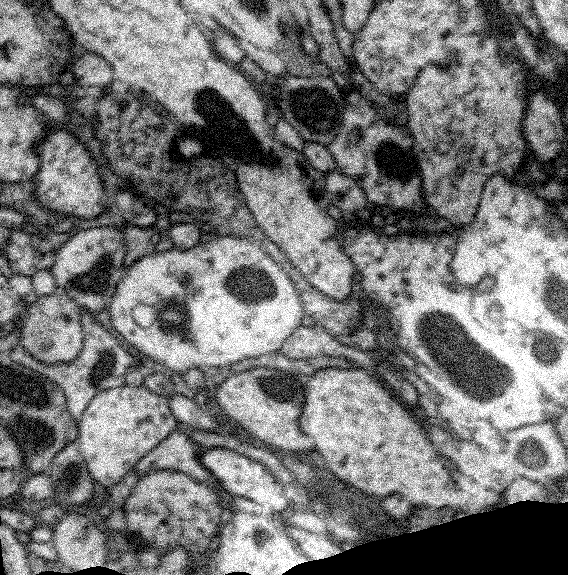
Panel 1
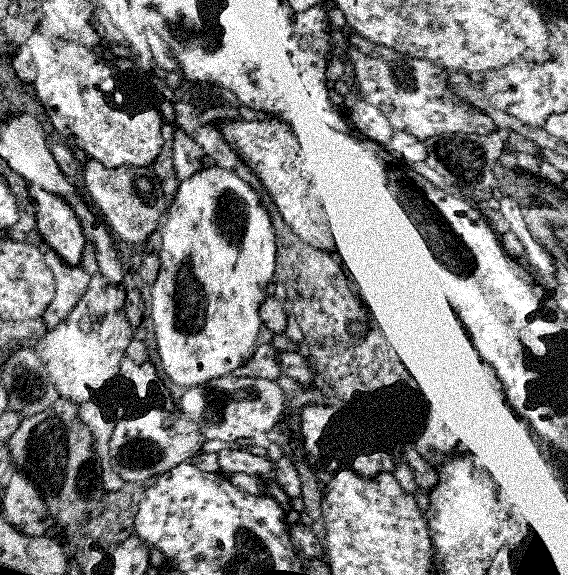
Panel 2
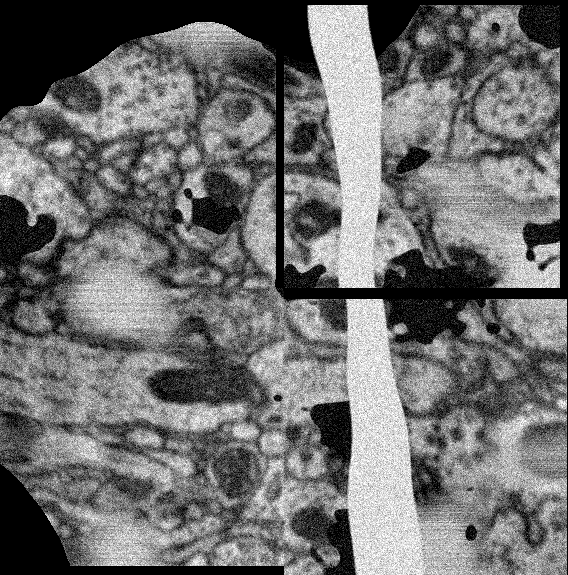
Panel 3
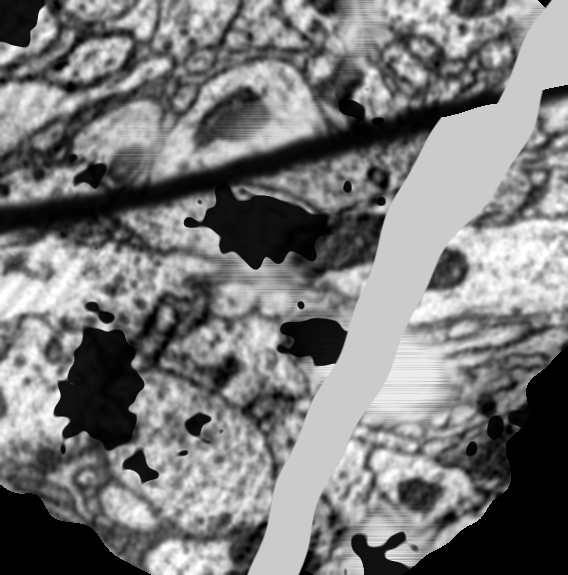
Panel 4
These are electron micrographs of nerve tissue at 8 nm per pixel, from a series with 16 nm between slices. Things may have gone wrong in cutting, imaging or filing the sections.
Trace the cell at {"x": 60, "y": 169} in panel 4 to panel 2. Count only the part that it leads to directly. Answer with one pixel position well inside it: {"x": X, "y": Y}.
{"x": 102, "y": 115}

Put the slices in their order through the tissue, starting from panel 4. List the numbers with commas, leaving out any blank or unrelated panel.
4, 2, 3, 1

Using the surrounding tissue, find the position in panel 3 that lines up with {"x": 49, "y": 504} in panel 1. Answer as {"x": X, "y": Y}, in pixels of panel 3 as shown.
{"x": 445, "y": 36}

